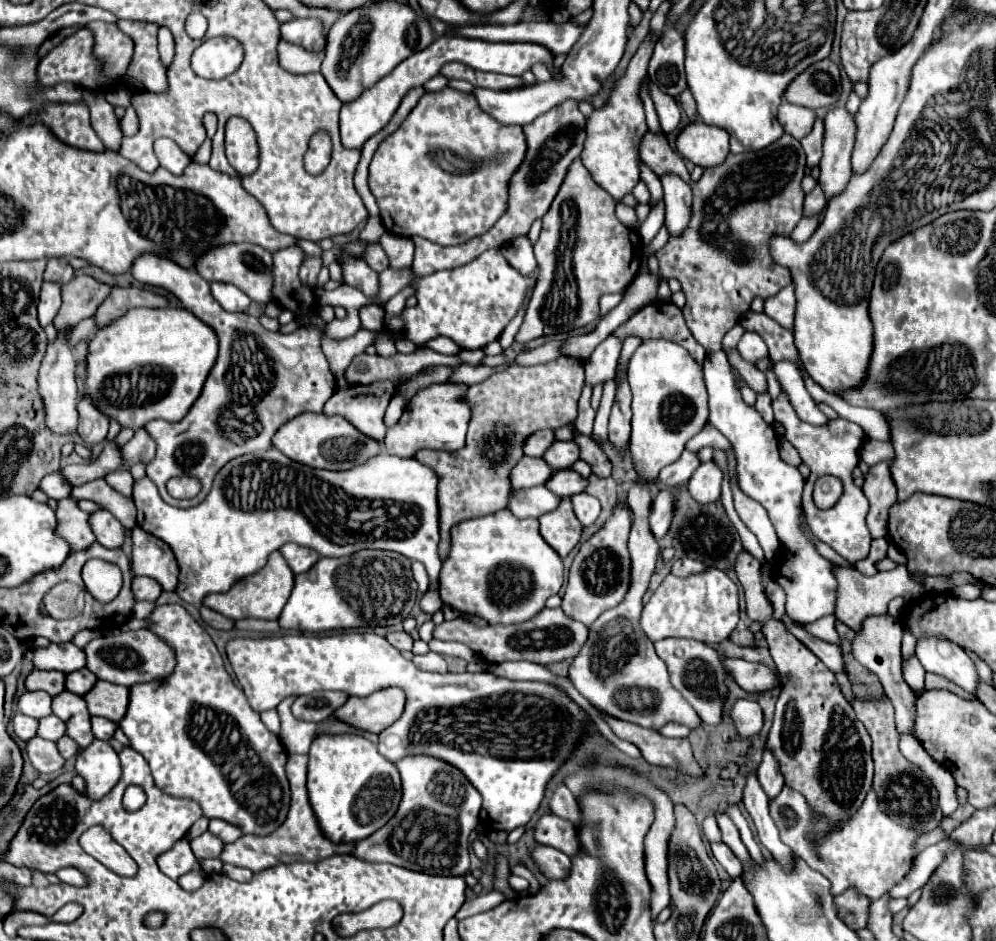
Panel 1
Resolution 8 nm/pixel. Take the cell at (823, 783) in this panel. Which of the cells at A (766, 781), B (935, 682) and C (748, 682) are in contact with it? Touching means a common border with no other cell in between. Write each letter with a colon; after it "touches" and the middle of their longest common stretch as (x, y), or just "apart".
A: touches (777, 763)
B: apart
C: touches (779, 677)

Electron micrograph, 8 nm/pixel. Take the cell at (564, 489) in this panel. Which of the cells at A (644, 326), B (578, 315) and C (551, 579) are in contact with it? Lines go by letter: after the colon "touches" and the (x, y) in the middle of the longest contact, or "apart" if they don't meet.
A: apart
B: apart
C: apart

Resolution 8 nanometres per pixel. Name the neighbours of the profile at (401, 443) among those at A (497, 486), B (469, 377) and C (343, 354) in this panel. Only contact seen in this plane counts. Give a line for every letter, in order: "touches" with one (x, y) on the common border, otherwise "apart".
A: touches (465, 434)
B: touches (459, 382)
C: apart

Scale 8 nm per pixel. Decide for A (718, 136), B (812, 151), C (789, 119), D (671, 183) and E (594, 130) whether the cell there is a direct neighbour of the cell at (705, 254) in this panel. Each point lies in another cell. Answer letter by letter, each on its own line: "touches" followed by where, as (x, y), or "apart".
A: touches (719, 164)
B: touches (803, 152)
C: touches (791, 135)
D: touches (691, 197)
E: touches (639, 144)

